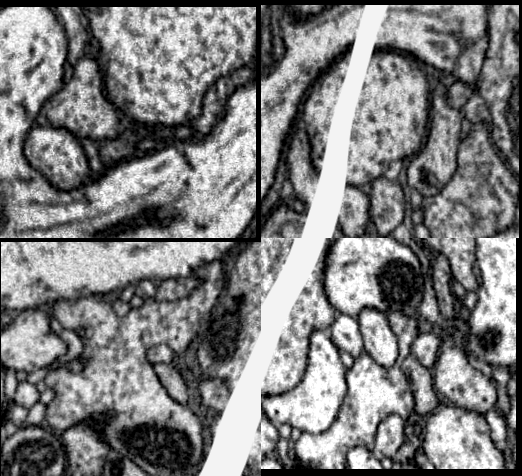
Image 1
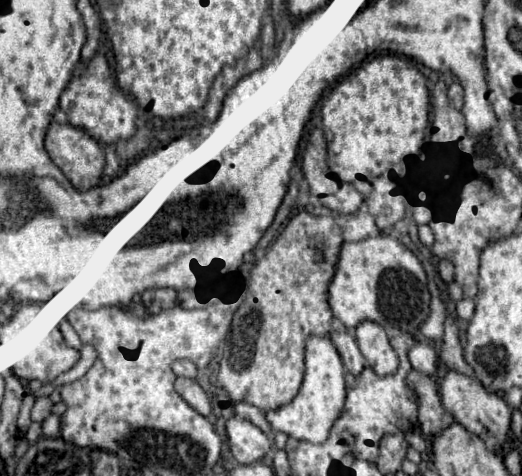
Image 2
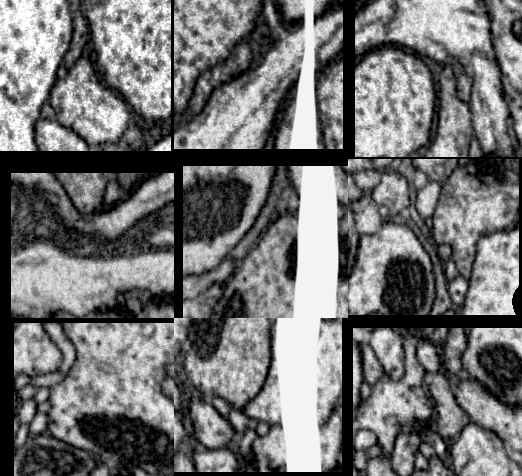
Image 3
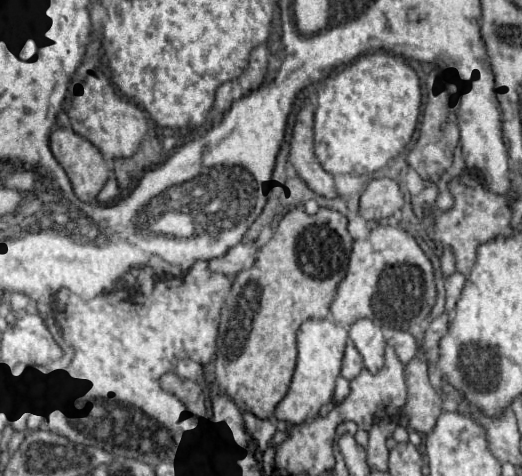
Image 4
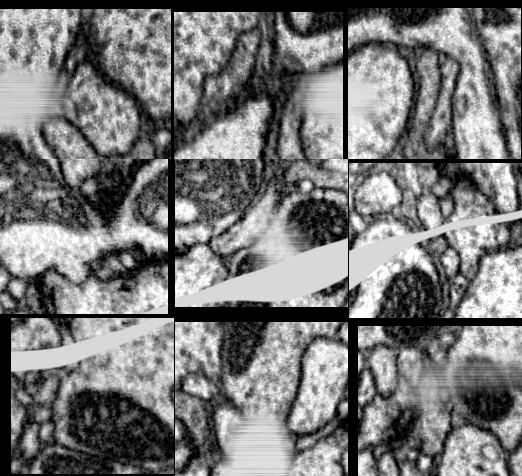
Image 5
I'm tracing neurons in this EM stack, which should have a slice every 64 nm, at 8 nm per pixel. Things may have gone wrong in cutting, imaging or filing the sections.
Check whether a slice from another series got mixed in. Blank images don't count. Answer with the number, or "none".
none

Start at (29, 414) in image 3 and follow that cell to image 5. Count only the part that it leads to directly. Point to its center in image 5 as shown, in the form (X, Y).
(29, 446)

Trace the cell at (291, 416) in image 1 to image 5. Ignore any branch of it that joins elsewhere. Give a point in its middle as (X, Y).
(328, 365)

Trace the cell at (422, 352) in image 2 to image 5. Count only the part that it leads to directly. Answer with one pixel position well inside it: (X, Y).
(411, 362)

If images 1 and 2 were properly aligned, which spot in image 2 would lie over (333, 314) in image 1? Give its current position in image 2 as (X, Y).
(330, 322)

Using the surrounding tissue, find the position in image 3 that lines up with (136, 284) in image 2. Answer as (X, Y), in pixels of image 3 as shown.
(120, 290)

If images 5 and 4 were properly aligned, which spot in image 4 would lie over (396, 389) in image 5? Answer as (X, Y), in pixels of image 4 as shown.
(384, 370)

